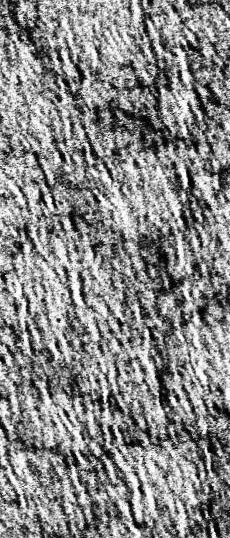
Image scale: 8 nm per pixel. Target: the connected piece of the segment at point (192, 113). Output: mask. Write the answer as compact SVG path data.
M172 75L164 87L158 89L156 109L164 121L164 125L186 143L202 143L204 141L204 119L202 119L202 103L196 93L186 87L178 75Z

